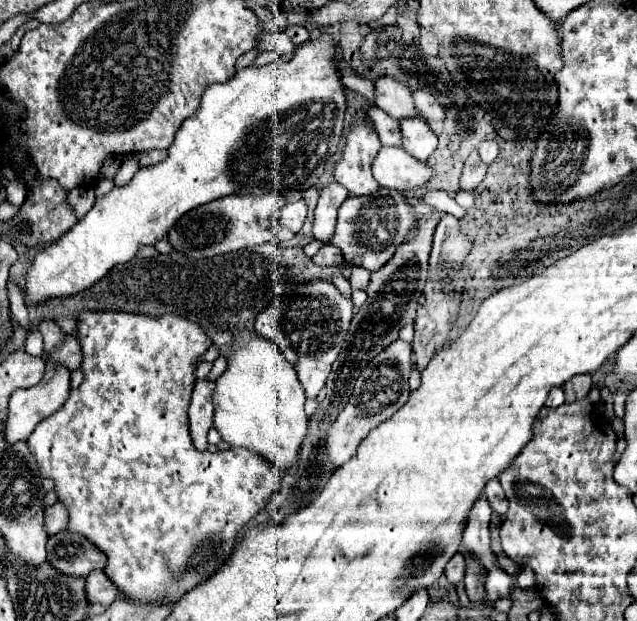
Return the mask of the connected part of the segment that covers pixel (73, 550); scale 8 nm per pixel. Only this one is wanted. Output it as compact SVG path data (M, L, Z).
M61 531L51 535L47 541L47 561L65 575L87 577L87 573L107 565L107 555L91 545L87 537L79 537L79 533L71 531Z

